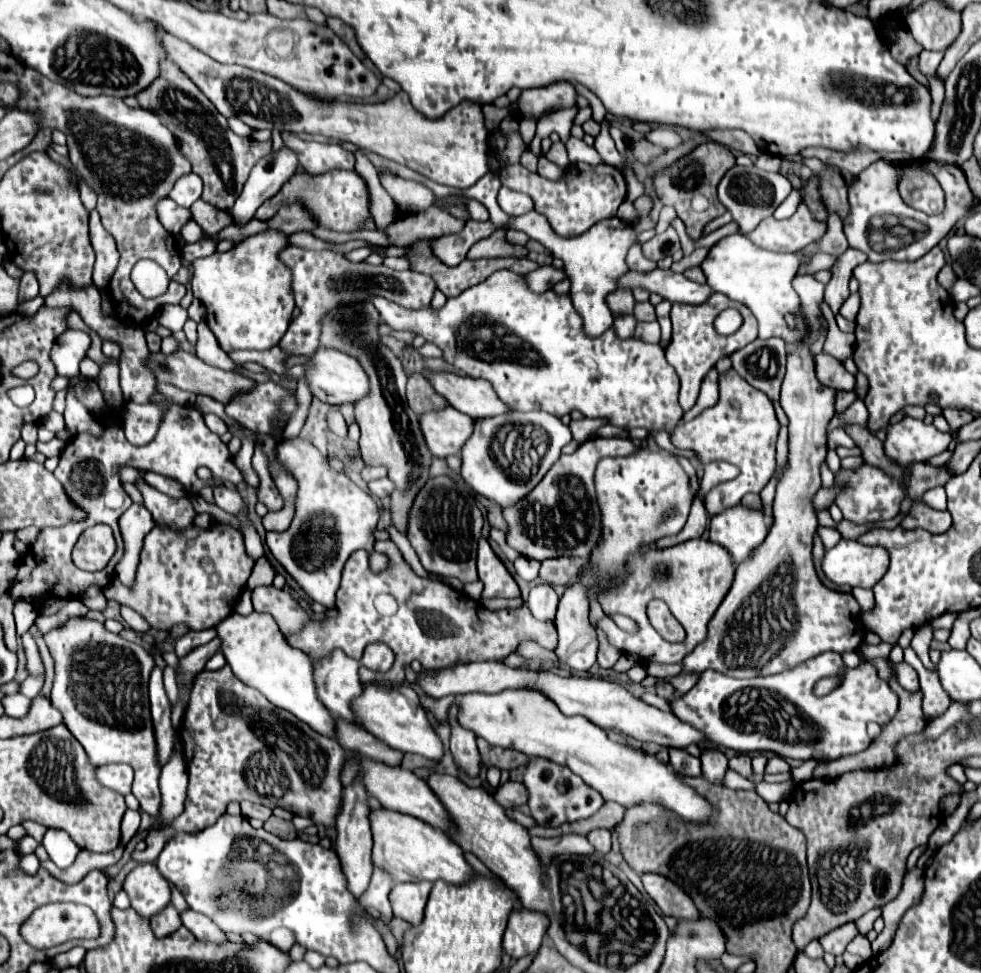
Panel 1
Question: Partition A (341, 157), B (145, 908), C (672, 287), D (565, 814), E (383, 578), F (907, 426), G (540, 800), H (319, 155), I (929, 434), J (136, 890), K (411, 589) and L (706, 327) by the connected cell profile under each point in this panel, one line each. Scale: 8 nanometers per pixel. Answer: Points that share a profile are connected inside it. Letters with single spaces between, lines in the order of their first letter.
A H
B J
C
D G
E K
F I
L

